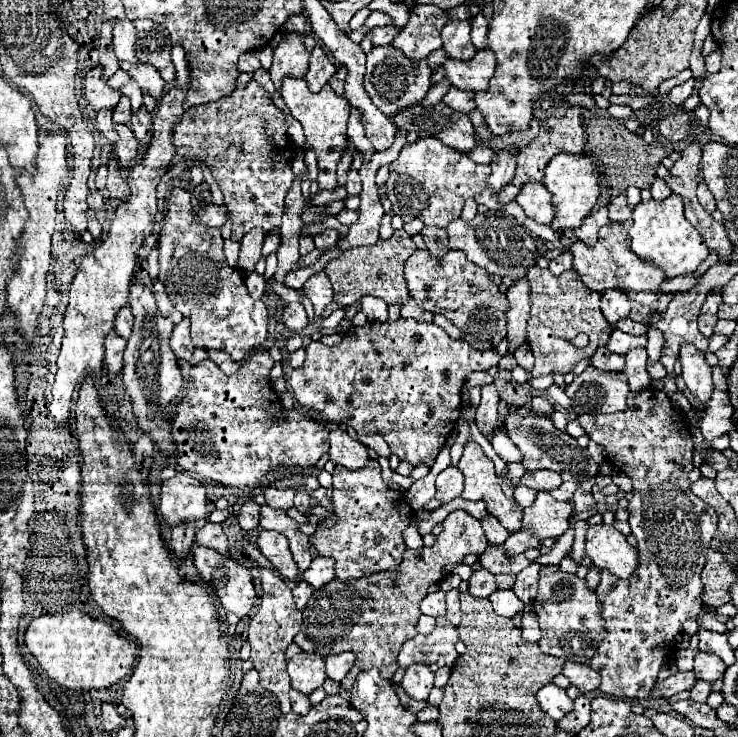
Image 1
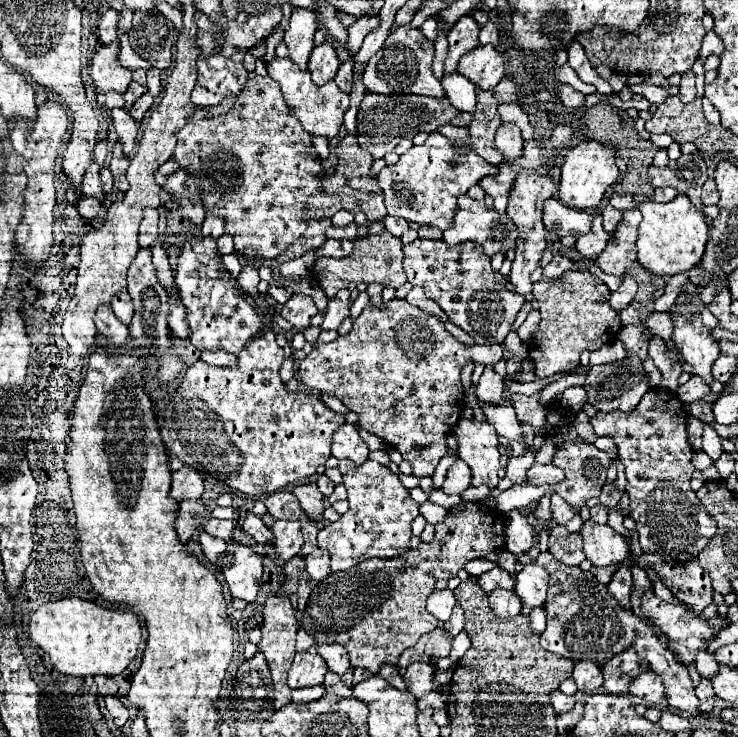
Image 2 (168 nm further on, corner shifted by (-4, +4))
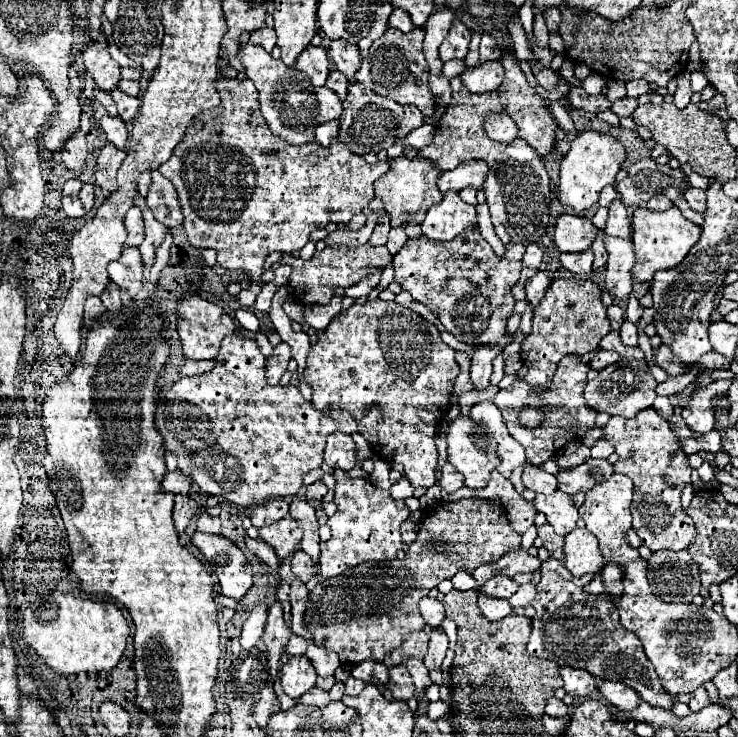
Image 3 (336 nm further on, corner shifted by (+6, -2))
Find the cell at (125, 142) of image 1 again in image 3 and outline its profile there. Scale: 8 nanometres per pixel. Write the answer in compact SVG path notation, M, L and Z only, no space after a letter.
M104 114L104 116L100 116L98 122L100 122L100 128L104 130L108 142L112 142L118 150L124 150L128 134L126 134L126 126L124 126L122 118L120 116L108 116L108 114Z

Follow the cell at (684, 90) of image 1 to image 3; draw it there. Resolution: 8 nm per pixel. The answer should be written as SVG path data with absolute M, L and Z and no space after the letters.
M682 72L678 76L678 90L674 94L674 104L676 108L684 108L688 102L690 102L690 96L692 96L692 90L690 90L690 72Z

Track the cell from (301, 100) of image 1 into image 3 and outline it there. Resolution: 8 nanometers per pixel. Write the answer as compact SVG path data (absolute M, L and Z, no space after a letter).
M244 42L238 48L238 56L242 60L242 66L246 70L246 78L250 78L258 90L258 100L260 100L260 112L268 124L268 128L280 136L282 140L290 144L306 144L314 140L314 130L316 126L336 120L342 114L342 102L338 96L328 90L326 86L316 88L312 86L306 74L302 74L296 68L286 68L286 64L278 58L272 58L270 52L266 52L262 46Z

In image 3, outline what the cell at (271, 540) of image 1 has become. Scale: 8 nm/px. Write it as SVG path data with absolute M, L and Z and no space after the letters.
M284 516L282 520L260 528L260 538L276 550L280 560L284 560L296 550L298 542L302 540L302 528L296 520L292 520L290 516Z

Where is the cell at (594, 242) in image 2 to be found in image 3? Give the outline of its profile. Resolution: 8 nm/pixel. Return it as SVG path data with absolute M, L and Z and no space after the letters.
M586 250L584 254L562 254L560 262L566 270L578 274L578 276L586 276L592 272L592 250Z

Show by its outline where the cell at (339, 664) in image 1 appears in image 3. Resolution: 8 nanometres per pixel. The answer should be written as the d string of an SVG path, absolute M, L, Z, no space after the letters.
M314 642L308 644L306 656L308 656L308 660L314 664L318 676L334 676L334 670L340 666L338 654L334 654L332 650L320 648L320 646L316 646Z

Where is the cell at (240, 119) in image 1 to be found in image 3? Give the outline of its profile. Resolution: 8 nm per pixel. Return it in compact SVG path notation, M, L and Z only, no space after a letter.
M218 76L214 86L220 94L220 106L194 116L170 160L160 166L160 172L178 192L178 202L184 214L184 230L190 244L200 250L214 248L222 268L252 274L251 287L235 297L242 308L251 308L262 288L260 274L264 272L266 256L272 252L290 254L294 250L302 250L314 230L326 228L328 222L348 224L354 214L364 212L374 198L374 180L390 170L392 160L386 158L376 164L368 164L362 156L350 152L346 144L338 140L332 140L330 146L320 146L318 142L290 146L276 134L270 134L270 128L258 110L258 92L254 90L254 82L244 76Z

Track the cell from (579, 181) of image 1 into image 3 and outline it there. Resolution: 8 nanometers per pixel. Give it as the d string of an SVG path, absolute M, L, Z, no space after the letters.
M580 132L572 144L568 154L560 162L560 186L558 186L558 196L560 202L582 212L594 206L600 198L600 192L604 186L616 182L616 174L626 160L626 150L620 140L616 140L610 134L600 134L600 132Z

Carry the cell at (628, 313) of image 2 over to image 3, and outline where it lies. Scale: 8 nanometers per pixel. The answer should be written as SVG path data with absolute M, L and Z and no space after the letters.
M616 304L608 306L608 320L610 320L612 330L620 330L620 326L624 322L624 310L620 306L616 306Z

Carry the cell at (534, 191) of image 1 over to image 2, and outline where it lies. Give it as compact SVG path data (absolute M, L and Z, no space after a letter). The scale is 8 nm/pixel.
M548 198L544 200L544 226L550 234L562 238L568 234L580 236L584 232L588 232L592 224L592 216L584 210L572 210L564 204L560 204L560 200L556 198Z

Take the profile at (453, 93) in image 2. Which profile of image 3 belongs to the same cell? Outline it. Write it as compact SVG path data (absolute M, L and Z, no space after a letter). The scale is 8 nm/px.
M450 60L450 62L446 62L446 64L444 64L442 74L444 74L446 78L460 76L460 74L462 74L462 66L466 66L466 64L464 64L464 60Z

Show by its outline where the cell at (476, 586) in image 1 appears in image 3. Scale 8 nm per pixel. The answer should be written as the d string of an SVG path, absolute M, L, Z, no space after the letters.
M498 574L498 576L490 578L490 580L482 586L480 592L486 594L486 596L494 596L494 598L510 598L512 594L516 594L516 590L518 590L518 584L516 584L512 578Z

